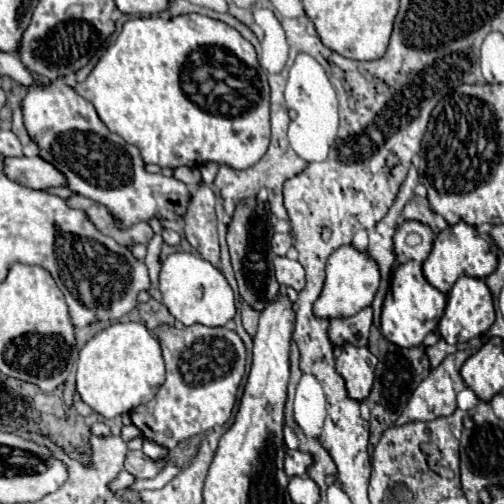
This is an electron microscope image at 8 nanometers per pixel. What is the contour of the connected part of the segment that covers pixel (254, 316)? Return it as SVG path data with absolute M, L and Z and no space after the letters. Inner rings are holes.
M242 306L242 326L244 330L254 336L256 334L256 328L258 328L258 312L250 306Z

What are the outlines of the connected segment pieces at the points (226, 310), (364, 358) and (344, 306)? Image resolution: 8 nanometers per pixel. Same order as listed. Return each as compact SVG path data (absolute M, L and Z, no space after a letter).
M174 252L162 262L158 288L162 292L164 306L184 326L196 322L204 326L226 326L236 314L234 292L224 274L218 268L214 268L208 260L190 252Z
M346 344L342 352L344 354L336 358L336 372L344 378L348 398L362 402L370 394L378 360L374 354L370 354L368 348L352 348Z
M340 246L326 264L326 282L322 288L322 294L318 296L314 304L314 316L322 320L334 320L334 318L348 318L360 312L362 308L370 306L374 300L374 294L380 284L380 272L372 260L368 260L366 252L358 252L352 246Z

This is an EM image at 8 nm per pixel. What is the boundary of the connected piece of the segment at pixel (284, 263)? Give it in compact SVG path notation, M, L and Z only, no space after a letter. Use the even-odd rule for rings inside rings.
M276 256L274 270L276 270L276 280L280 286L292 286L294 290L304 288L304 268L298 260Z

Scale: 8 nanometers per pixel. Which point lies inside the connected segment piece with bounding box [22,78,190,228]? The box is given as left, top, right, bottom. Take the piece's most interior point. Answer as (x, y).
(99, 165)

